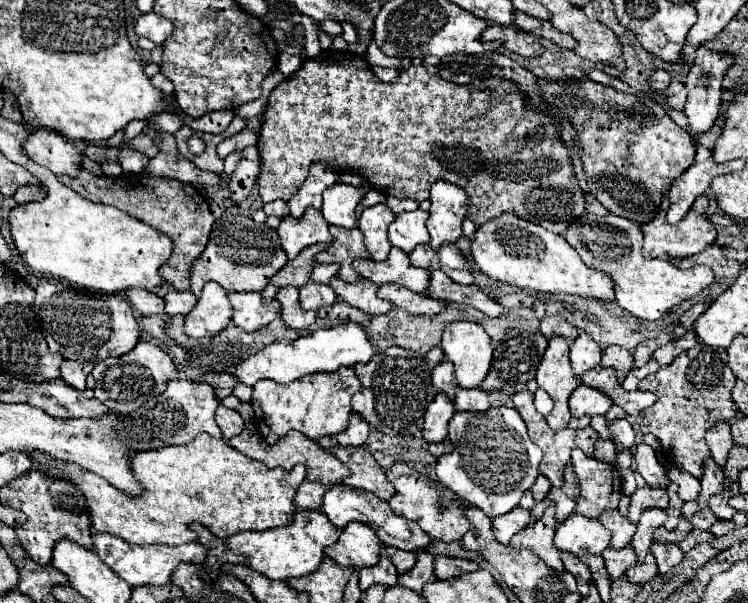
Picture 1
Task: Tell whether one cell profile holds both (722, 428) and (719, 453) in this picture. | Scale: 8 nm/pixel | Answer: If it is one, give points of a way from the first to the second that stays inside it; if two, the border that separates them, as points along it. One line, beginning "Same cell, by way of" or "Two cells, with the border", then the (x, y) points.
Same cell, by way of (721, 441)

